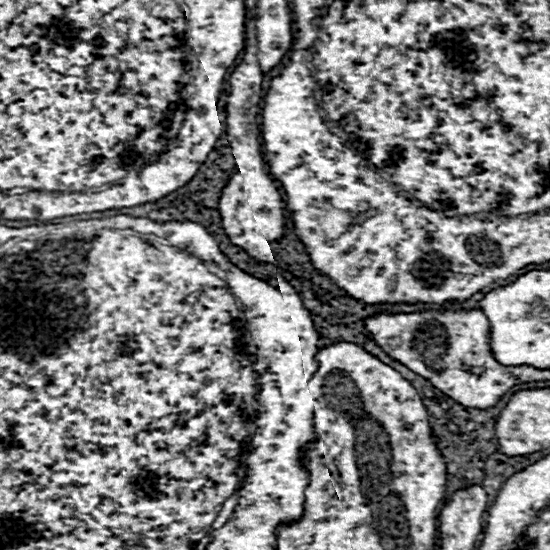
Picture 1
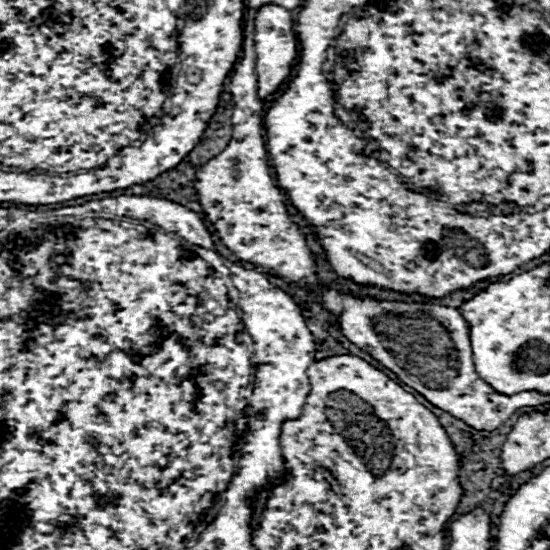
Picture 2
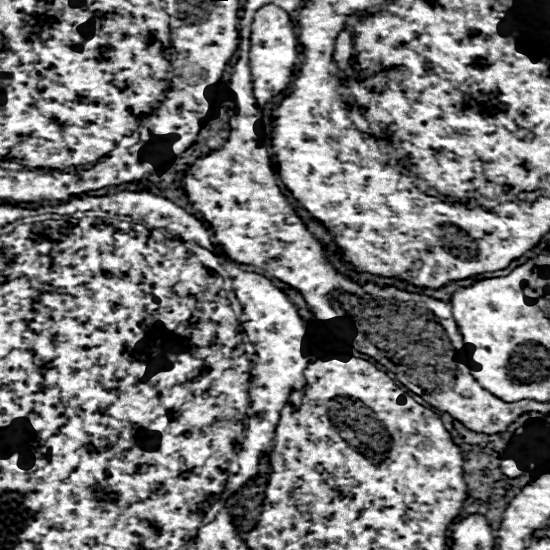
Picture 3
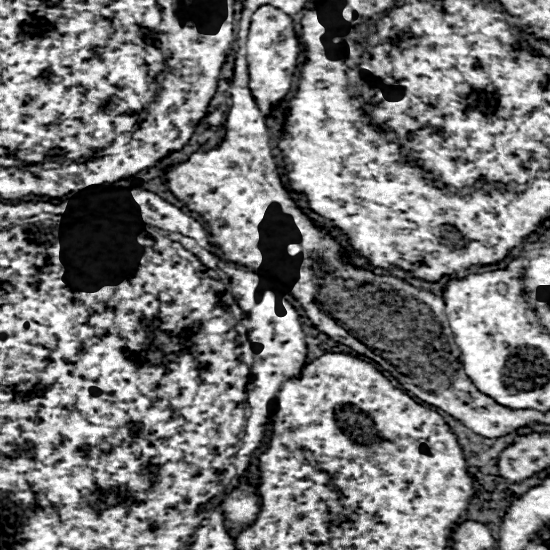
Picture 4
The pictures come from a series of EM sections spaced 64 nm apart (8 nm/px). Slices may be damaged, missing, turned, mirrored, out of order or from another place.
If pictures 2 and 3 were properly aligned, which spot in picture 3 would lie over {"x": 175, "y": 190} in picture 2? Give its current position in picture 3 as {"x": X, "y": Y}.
{"x": 175, "y": 190}

